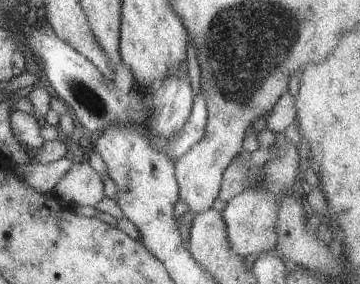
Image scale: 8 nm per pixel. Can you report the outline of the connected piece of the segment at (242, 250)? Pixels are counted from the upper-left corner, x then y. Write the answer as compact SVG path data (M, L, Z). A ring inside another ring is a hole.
M283 131L275 133L275 142L268 147L271 152L274 152L274 156L262 163L260 178L226 201L224 209L220 212L231 251L242 258L250 253L269 251L276 245L278 198L284 194L291 195L289 188L298 172L299 157L293 142L283 134Z

